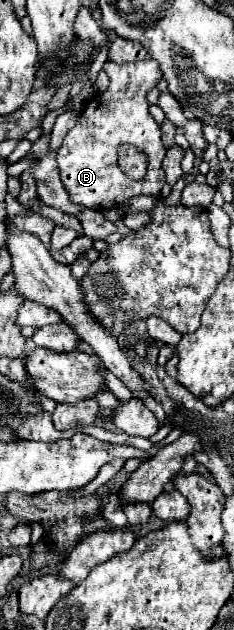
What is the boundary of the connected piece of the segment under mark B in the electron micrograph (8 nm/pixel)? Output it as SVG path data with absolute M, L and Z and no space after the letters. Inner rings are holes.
M148 58L142 62L114 64L108 60L104 64L104 72L110 76L108 90L104 94L98 94L94 100L86 102L76 126L66 134L56 158L60 180L70 196L70 202L94 210L114 208L138 194L156 198L166 182L162 170L166 148L160 140L160 124L150 116L146 102L146 94L162 78L158 62ZM122 144L132 144L146 152L148 174L144 180L134 182L118 168L116 158L118 158L118 148Z

